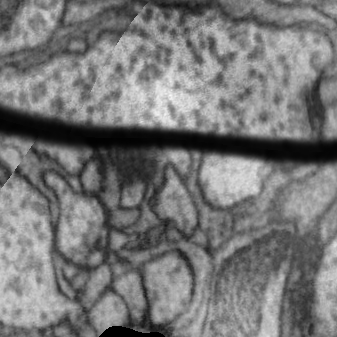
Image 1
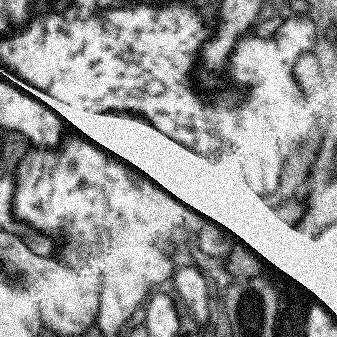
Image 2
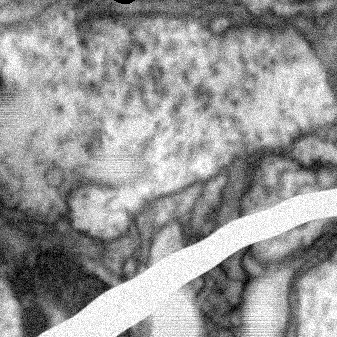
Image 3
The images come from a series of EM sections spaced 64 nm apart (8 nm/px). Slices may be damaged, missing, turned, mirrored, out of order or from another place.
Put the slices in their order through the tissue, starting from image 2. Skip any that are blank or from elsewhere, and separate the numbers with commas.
2, 1, 3

